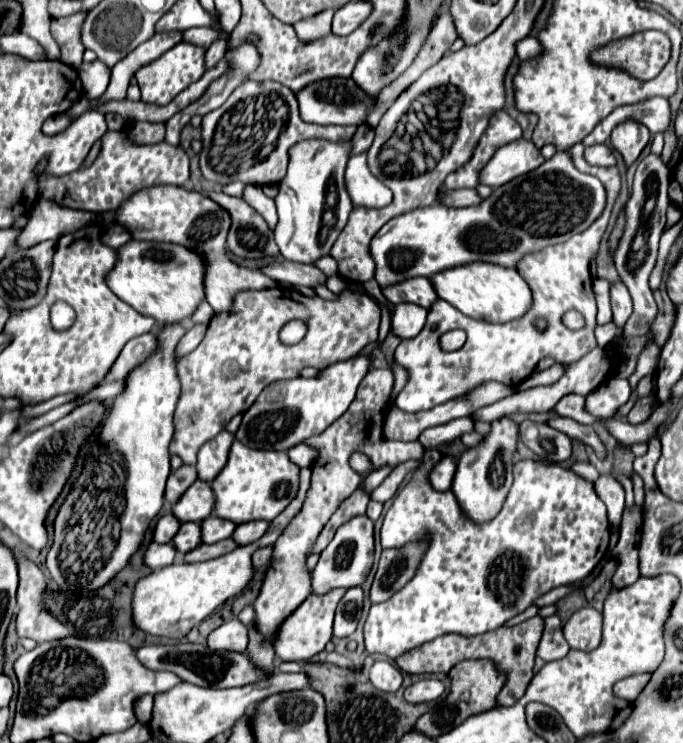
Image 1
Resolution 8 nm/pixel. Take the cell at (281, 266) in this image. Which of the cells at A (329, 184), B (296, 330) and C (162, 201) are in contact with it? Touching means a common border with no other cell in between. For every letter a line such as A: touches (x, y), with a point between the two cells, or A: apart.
A: touches (295, 260)
B: apart
C: touches (268, 276)

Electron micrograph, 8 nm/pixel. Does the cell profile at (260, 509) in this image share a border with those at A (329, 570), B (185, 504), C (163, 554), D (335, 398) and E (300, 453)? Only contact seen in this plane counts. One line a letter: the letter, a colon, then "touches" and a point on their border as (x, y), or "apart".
A: apart
B: touches (213, 495)
C: apart
D: touches (257, 448)
E: touches (292, 461)

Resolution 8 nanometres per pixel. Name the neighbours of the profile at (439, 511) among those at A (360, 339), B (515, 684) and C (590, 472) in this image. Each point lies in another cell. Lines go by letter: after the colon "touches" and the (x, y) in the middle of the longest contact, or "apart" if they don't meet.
A: apart
B: touches (445, 634)
C: touches (581, 475)

